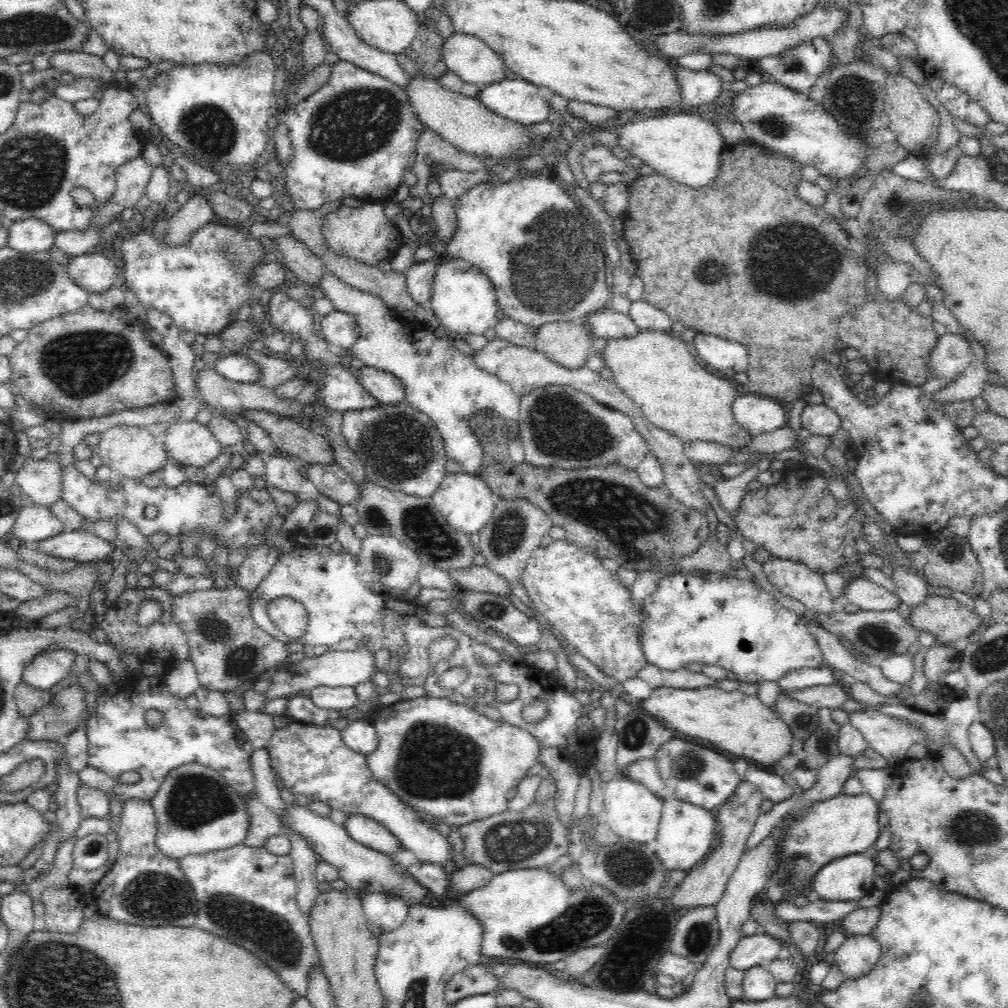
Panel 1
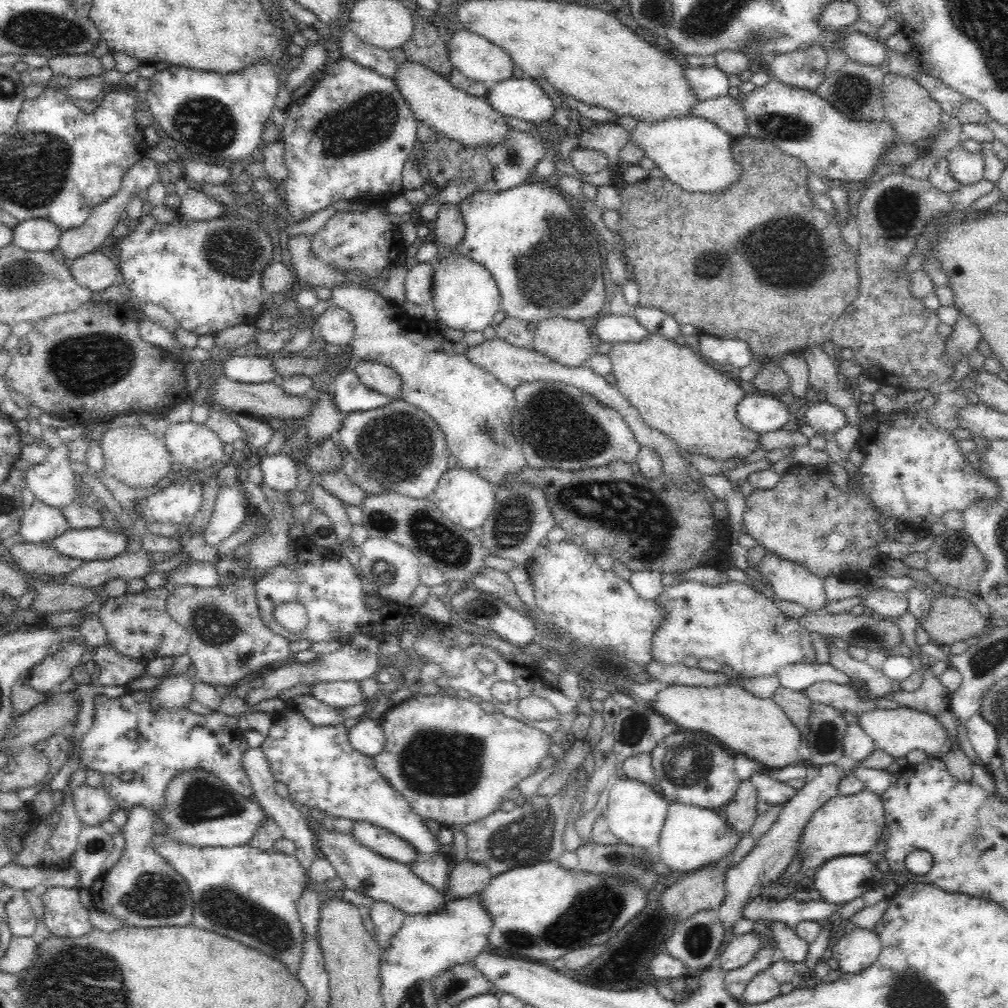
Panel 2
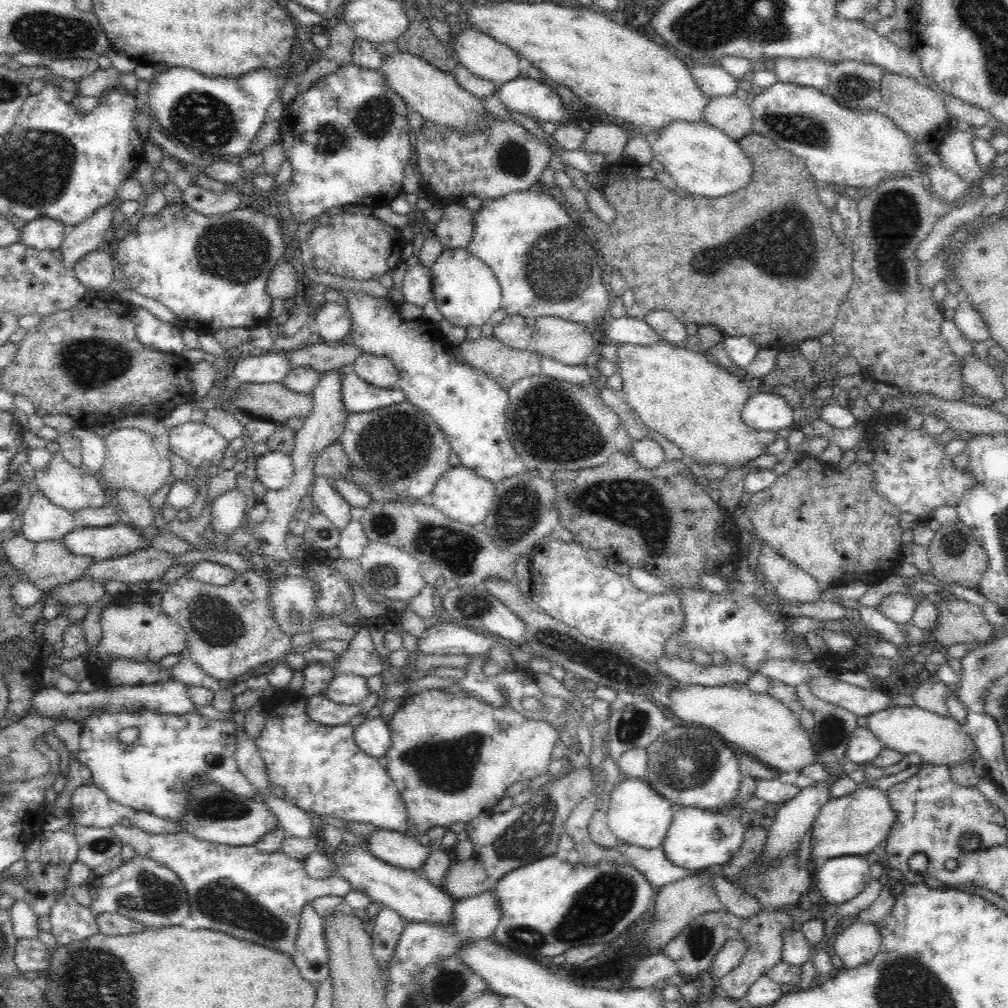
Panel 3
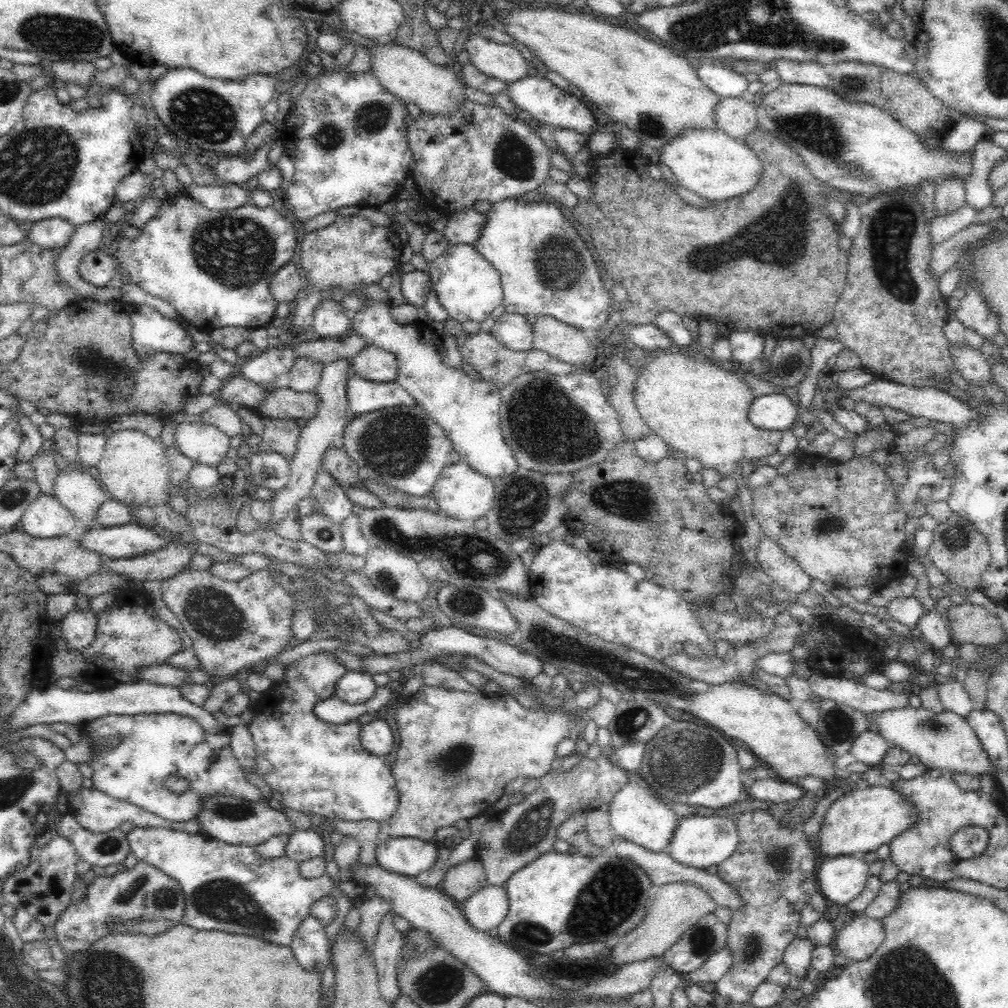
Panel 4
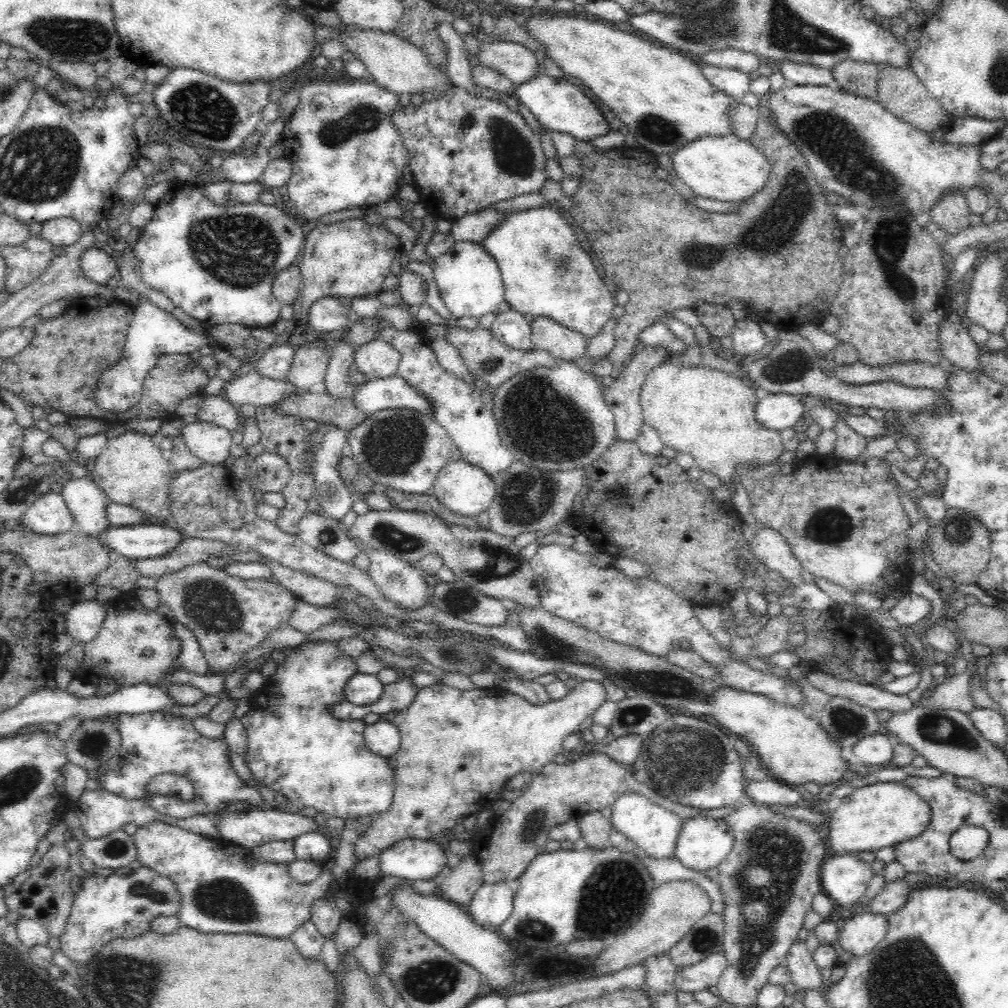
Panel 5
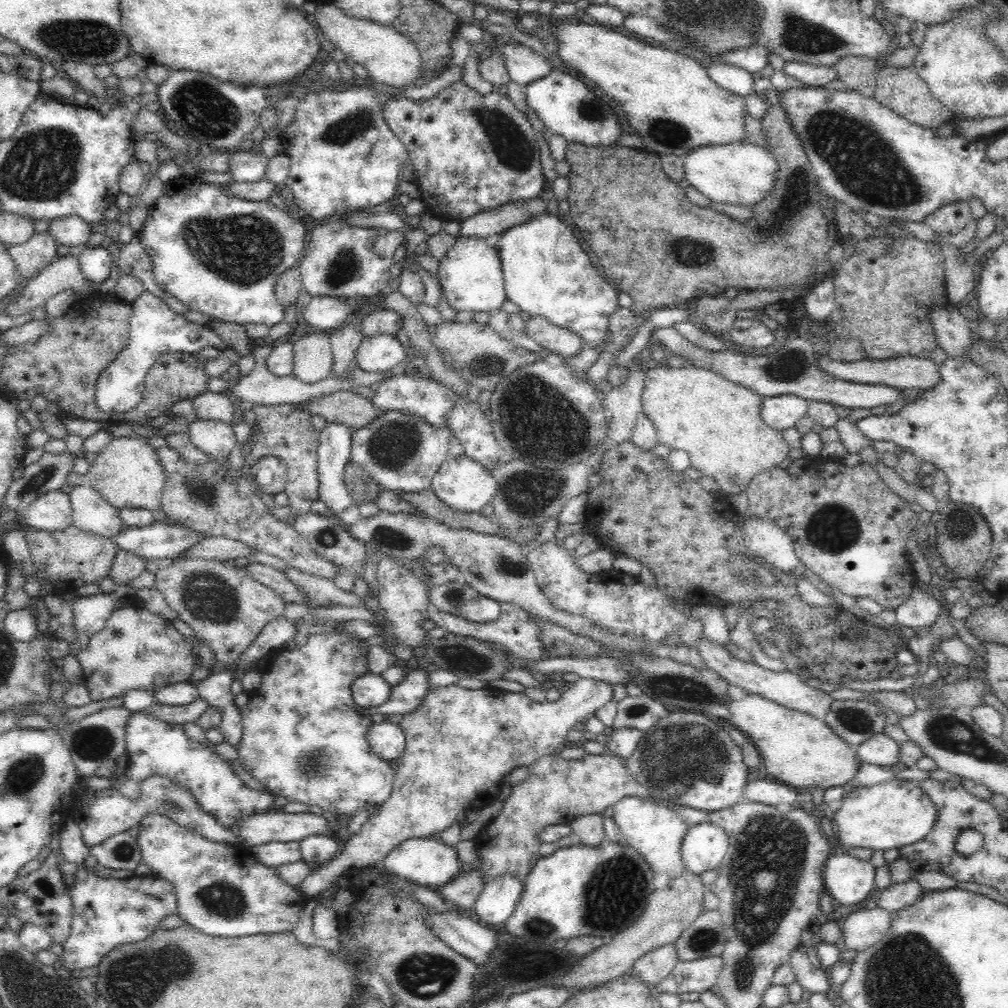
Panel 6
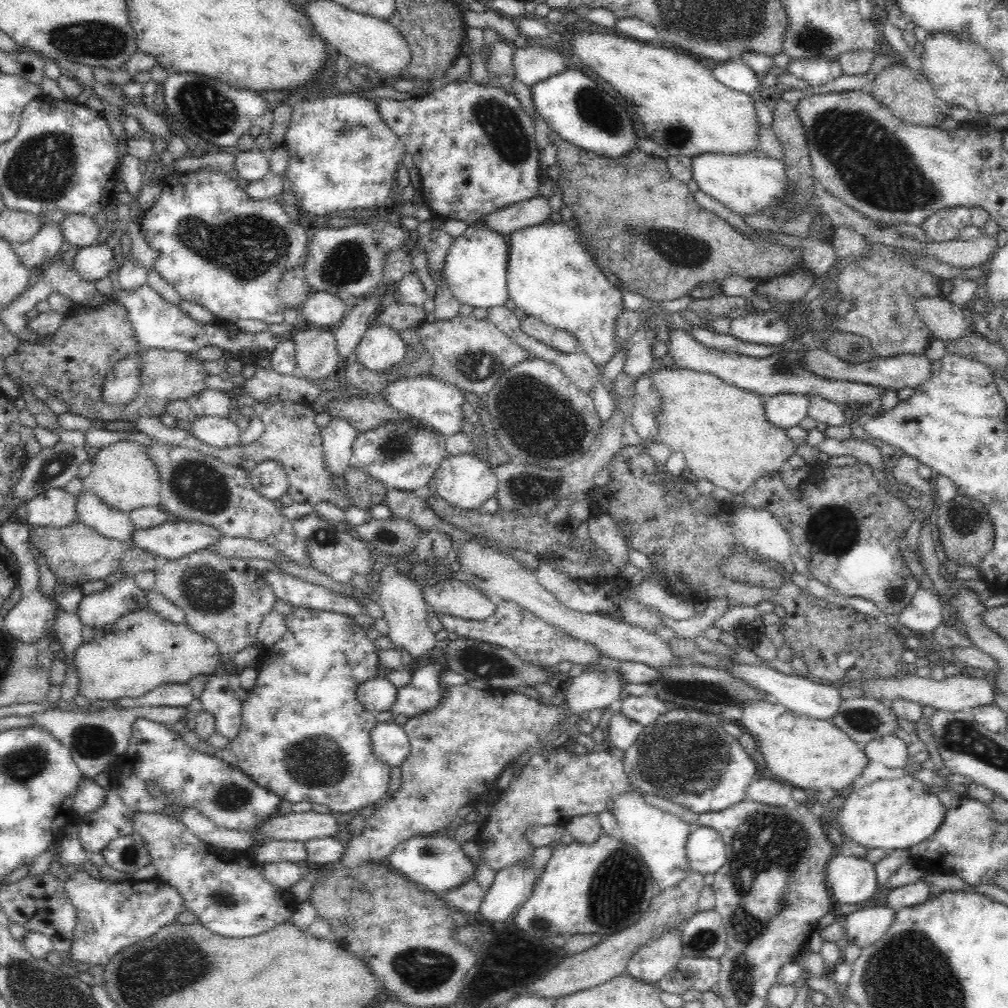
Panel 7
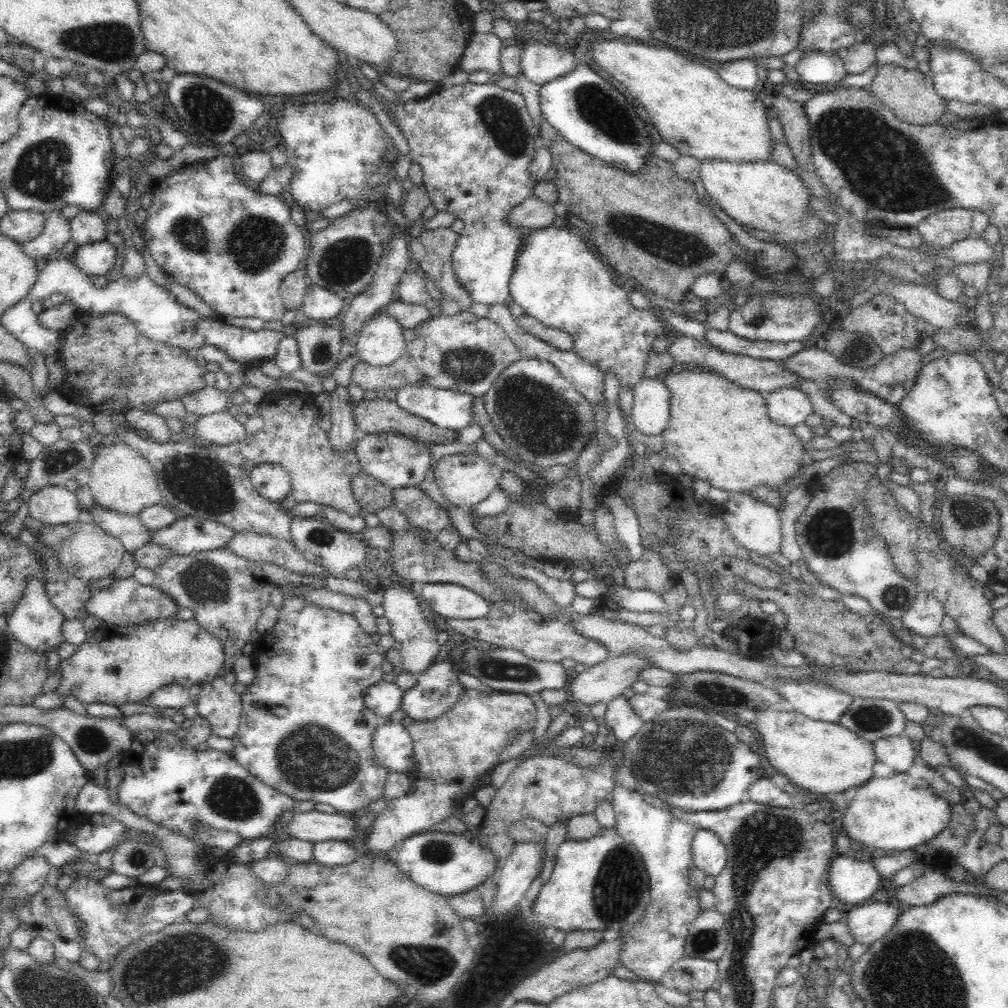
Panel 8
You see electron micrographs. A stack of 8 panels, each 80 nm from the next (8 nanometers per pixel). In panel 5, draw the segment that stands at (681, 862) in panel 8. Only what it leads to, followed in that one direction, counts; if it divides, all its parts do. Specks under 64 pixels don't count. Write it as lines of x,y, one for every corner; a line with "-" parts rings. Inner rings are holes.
626,790
614,800
610,820
614,829
635,842
642,852
648,853
652,858
674,857
674,846
683,821
673,810
666,810
639,792
-
668,954
652,956
643,962
646,967
646,989
652,993
654,999
676,991
677,967
672,964

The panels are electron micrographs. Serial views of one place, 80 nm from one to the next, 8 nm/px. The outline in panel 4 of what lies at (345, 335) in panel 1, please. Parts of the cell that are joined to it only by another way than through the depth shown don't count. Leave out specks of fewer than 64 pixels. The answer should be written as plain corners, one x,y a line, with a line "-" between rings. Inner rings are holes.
326,297
313,312
313,327
321,338
340,338
350,332
351,317
340,302

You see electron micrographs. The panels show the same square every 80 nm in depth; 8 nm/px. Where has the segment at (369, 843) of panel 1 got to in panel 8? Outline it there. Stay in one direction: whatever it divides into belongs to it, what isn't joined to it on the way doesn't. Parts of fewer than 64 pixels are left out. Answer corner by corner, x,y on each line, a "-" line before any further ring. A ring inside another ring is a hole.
440,831
418,833
400,841
391,851
388,858
400,867
416,884
430,892
445,895
468,892
478,888
488,876
495,878
496,857
488,849
480,847
480,843
472,836
464,836

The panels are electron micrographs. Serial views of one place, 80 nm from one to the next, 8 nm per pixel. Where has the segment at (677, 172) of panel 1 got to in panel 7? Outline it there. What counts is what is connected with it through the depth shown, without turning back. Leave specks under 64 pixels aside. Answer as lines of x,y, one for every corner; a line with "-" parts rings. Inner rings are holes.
758,147
746,154
702,152
690,159
692,178
698,188
741,216
754,212
770,214
772,206
776,206
780,198
788,194
788,177
782,161
764,154

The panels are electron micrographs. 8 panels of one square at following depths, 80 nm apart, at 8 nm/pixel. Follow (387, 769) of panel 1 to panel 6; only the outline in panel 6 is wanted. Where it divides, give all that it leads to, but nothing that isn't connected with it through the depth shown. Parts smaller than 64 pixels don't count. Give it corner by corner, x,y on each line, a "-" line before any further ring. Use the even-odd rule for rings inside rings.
579,678
559,699
544,703
534,702
520,691
491,686
467,689
453,683
430,688
420,706
408,714
402,714
402,720
397,724
404,733
405,742
402,754
396,758
398,769
388,800
377,810
371,811
360,832
345,842
340,856
321,863
318,870
313,870
299,884
299,889
304,896
313,899
346,870
360,869
382,861
390,850
408,838
438,837
439,833
456,823
460,812
478,811
496,800
502,781
512,770
521,766
529,768
542,757
559,754
566,746
566,734
582,727
608,700
612,700
612,685
592,678

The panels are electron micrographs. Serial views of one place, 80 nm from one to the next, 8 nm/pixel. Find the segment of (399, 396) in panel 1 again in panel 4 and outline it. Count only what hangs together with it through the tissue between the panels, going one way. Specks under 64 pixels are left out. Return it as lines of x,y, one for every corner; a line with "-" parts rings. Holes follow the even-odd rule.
366,345
352,359
351,368
358,376
372,382
397,380
396,357
380,347

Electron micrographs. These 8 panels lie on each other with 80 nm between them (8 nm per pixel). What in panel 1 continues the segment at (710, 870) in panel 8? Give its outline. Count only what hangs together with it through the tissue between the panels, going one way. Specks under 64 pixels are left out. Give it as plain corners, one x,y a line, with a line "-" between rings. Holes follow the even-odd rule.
674,797
664,798
662,814
656,832
657,855
667,870
689,870
702,862
715,841
716,819
713,811
682,802

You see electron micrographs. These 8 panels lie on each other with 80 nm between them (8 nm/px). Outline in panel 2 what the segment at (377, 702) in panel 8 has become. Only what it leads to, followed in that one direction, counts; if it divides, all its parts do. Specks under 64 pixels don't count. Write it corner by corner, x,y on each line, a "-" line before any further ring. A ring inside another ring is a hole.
319,682
311,686
310,694
318,701
336,708
354,706
363,701
359,682

